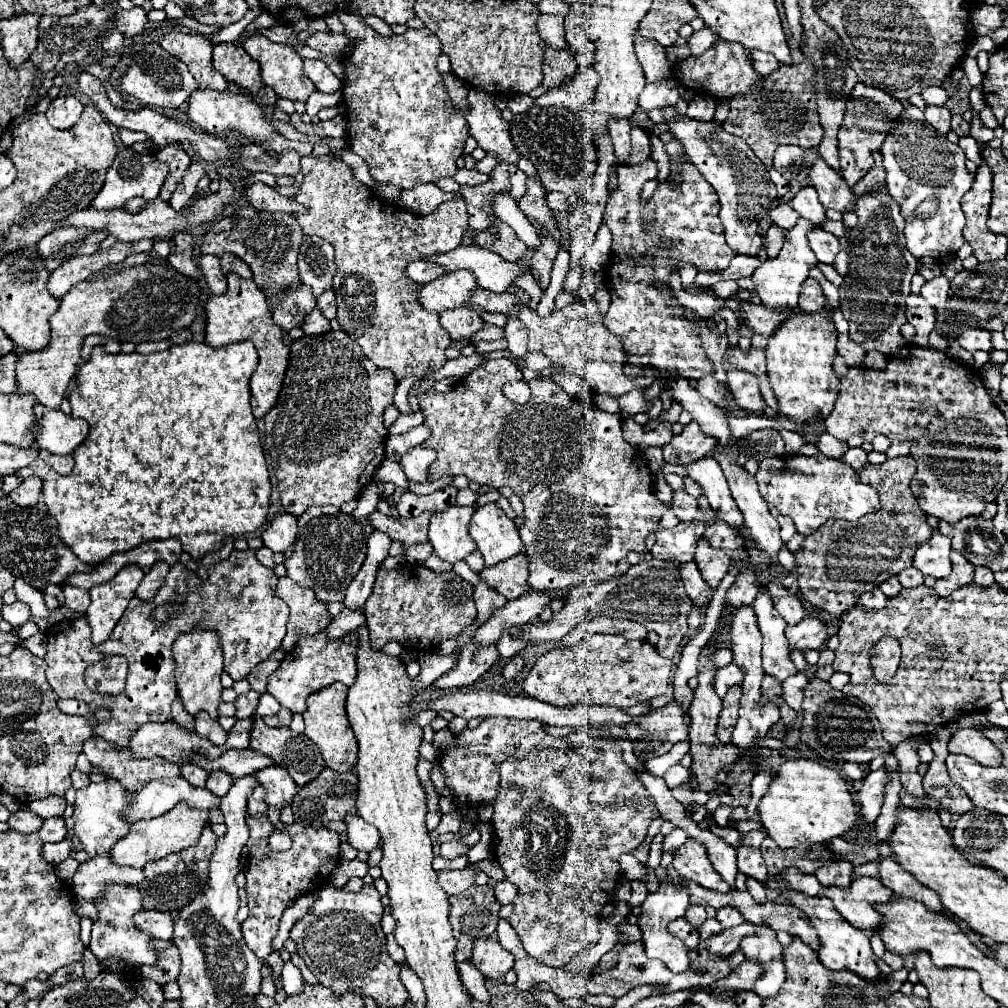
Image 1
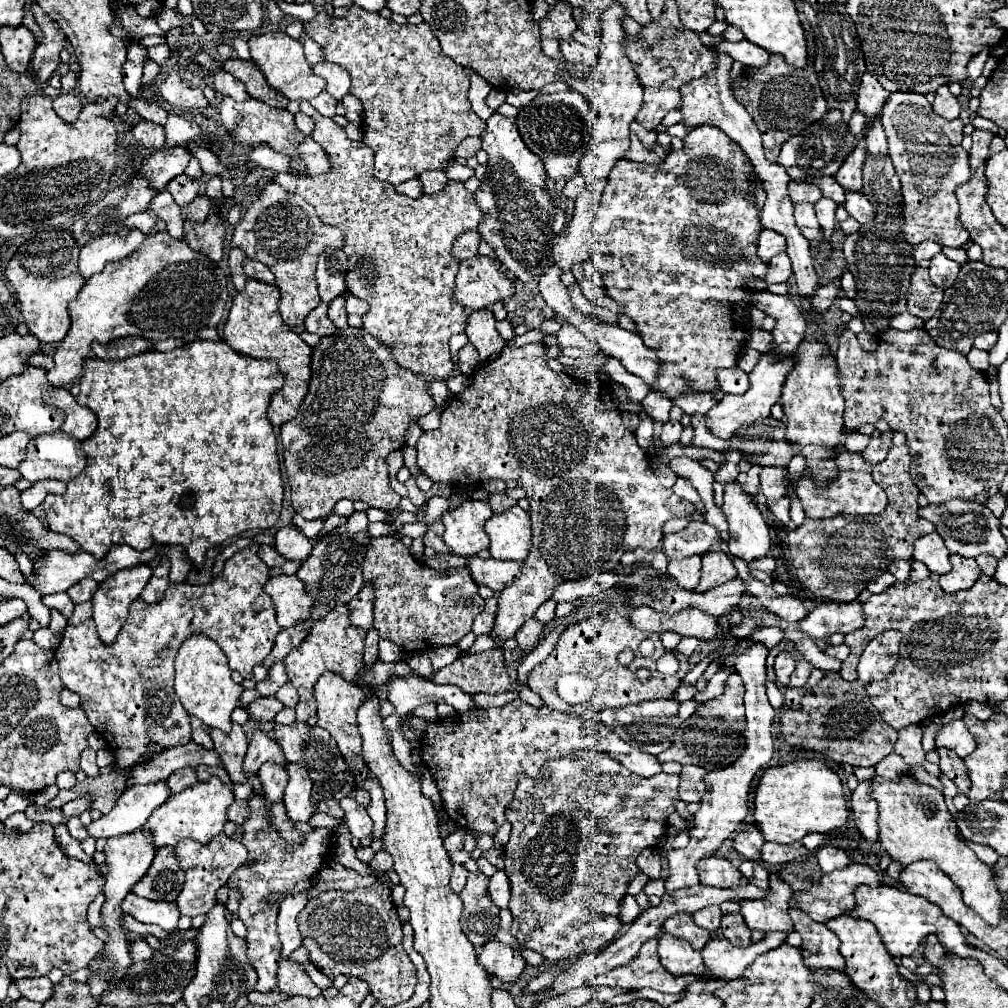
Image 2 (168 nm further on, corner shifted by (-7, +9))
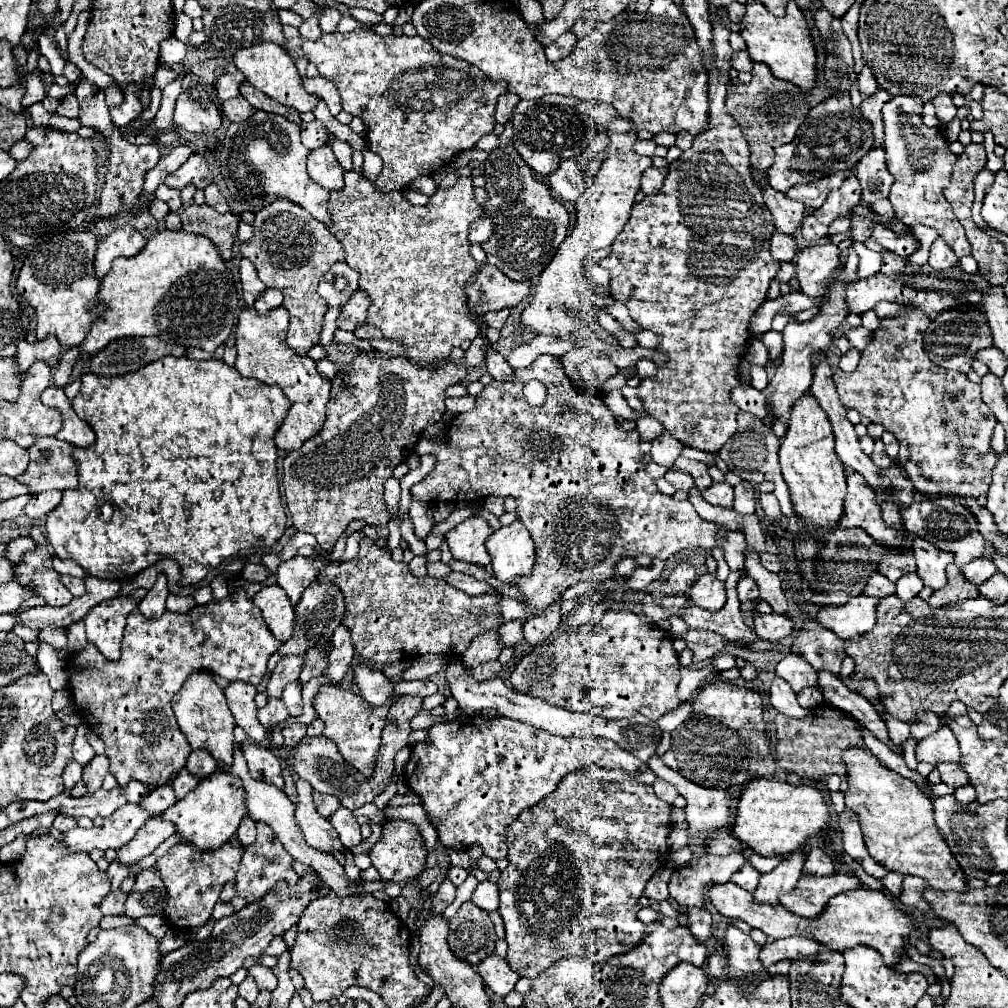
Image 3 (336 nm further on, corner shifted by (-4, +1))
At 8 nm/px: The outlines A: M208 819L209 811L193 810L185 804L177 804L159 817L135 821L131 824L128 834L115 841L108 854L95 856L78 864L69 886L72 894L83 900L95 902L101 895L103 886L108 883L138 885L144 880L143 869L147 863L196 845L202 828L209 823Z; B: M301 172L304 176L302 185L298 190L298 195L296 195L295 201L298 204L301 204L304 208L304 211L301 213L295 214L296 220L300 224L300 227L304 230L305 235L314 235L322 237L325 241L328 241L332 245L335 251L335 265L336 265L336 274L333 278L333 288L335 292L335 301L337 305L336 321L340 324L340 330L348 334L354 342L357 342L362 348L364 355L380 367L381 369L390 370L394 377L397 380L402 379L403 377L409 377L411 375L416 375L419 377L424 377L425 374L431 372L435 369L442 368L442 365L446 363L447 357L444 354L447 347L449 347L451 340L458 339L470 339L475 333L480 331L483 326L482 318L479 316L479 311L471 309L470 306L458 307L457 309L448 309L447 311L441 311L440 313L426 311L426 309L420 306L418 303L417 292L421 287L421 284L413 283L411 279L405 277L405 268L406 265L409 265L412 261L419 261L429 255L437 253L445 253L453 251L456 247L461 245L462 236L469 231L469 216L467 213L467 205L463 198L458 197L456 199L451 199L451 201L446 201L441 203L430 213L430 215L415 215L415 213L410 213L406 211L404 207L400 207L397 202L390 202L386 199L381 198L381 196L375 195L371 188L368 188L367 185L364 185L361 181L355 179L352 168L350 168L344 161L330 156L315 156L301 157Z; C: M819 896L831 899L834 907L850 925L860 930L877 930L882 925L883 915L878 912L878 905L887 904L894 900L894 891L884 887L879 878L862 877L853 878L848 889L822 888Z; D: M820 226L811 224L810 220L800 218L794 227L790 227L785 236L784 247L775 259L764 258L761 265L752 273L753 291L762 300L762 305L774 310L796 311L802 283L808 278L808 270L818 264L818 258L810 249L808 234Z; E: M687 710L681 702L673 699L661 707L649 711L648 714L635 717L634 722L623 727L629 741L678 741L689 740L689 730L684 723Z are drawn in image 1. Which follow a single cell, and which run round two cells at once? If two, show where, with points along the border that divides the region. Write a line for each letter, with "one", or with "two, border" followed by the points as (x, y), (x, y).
A: two, border (108, 854), (109, 858), (117, 864), (142, 869)
B: two, border (439, 313), (439, 323), (451, 339)
C: one
D: one
E: one

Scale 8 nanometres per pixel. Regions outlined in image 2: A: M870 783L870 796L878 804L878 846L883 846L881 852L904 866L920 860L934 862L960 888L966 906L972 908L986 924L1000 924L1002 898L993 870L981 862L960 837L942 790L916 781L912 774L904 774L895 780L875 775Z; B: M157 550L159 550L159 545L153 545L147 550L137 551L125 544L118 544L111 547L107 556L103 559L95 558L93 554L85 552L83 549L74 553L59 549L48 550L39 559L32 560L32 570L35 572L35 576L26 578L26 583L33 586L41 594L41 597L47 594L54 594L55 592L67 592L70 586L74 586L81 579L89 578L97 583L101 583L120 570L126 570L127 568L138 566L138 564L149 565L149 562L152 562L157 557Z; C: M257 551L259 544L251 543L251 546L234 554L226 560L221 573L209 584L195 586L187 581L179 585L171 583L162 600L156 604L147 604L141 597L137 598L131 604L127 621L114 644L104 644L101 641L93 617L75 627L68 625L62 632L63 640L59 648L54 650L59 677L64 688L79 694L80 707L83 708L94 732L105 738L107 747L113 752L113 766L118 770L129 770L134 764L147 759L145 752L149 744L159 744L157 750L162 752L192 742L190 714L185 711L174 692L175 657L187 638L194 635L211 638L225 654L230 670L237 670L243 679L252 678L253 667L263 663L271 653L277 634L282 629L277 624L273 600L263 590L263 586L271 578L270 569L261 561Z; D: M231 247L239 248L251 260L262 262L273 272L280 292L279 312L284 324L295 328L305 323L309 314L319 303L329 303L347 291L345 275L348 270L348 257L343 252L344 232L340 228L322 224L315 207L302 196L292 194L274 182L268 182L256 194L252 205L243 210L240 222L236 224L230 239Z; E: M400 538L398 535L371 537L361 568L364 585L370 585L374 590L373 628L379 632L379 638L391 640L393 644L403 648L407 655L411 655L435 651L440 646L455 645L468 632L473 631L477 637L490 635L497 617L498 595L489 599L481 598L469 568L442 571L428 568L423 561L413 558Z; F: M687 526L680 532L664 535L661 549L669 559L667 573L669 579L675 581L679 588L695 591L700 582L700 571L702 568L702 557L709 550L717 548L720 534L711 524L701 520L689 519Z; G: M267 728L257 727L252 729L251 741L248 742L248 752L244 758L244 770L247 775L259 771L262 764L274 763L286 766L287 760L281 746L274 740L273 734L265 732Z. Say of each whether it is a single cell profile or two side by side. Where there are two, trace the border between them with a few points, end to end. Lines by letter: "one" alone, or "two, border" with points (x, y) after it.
A: one
B: one
C: one
D: two, border (342, 249), (328, 247), (317, 259), (314, 275), (318, 296), (321, 300)
E: two, border (485, 599), (483, 607), (471, 624), (472, 630)
F: two, border (701, 557), (694, 554), (669, 559)
G: one

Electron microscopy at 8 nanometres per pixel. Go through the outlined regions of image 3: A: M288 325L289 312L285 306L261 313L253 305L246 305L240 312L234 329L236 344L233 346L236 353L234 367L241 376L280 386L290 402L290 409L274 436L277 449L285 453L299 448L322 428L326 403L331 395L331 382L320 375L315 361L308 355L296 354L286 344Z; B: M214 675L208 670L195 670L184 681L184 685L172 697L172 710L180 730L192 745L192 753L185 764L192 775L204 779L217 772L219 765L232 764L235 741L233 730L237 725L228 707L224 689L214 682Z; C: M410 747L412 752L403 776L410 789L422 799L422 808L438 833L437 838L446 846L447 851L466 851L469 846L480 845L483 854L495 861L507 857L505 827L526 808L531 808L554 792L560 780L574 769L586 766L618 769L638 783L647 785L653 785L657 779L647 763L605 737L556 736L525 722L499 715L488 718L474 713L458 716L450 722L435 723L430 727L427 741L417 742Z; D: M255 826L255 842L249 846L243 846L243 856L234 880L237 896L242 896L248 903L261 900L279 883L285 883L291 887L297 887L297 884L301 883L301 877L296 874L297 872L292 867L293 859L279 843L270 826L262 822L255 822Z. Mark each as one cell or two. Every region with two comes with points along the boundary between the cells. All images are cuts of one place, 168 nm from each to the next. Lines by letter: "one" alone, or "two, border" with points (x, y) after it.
A: one
B: two, border (193, 750), (203, 747), (219, 764)
C: one
D: one

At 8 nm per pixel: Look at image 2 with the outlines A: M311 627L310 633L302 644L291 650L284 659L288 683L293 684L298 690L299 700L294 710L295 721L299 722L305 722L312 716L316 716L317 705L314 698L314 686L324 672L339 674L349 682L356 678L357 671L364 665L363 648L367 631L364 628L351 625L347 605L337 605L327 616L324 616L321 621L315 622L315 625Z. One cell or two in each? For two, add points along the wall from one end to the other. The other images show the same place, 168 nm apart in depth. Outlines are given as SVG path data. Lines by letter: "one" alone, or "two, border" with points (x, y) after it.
A: one

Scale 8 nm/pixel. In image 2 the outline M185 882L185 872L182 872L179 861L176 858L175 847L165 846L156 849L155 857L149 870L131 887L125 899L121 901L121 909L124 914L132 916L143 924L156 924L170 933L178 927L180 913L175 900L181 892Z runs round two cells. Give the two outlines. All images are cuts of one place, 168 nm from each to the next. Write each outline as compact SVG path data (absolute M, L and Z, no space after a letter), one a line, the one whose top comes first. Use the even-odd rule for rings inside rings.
M175 847L156 849L149 870L131 887L131 892L152 901L175 901L185 882Z
M128 892L121 901L124 914L132 916L143 924L156 924L170 933L178 927L180 913L175 901L152 901Z

